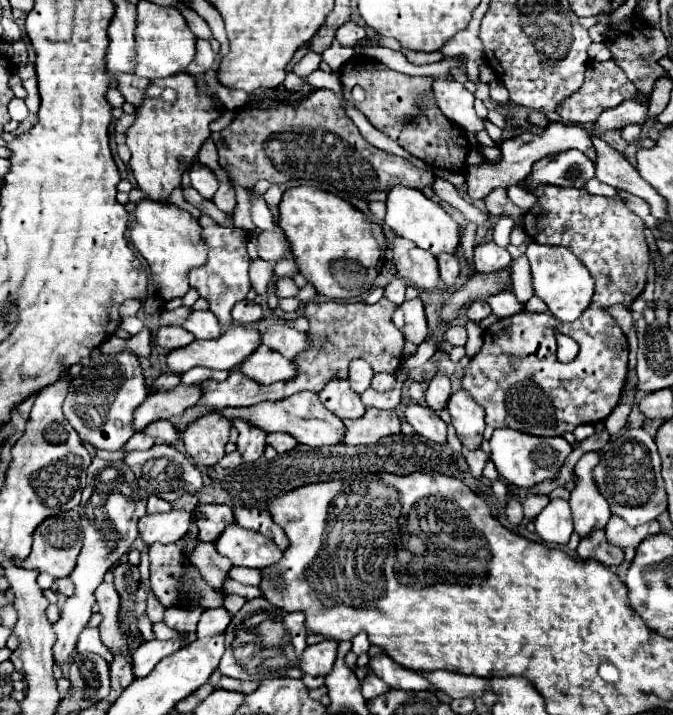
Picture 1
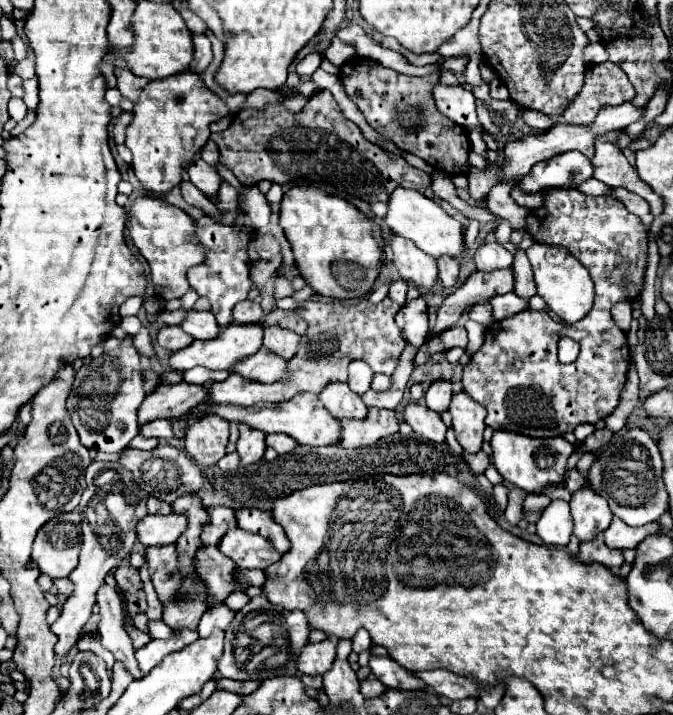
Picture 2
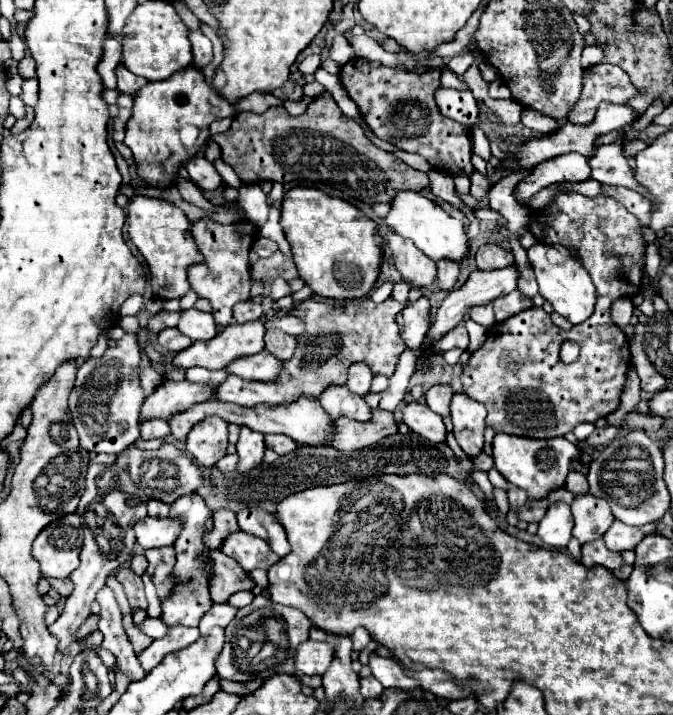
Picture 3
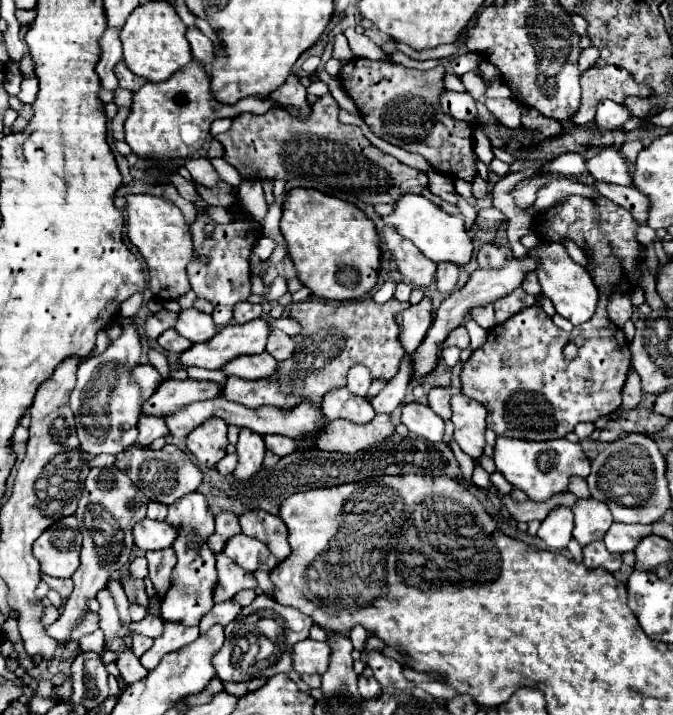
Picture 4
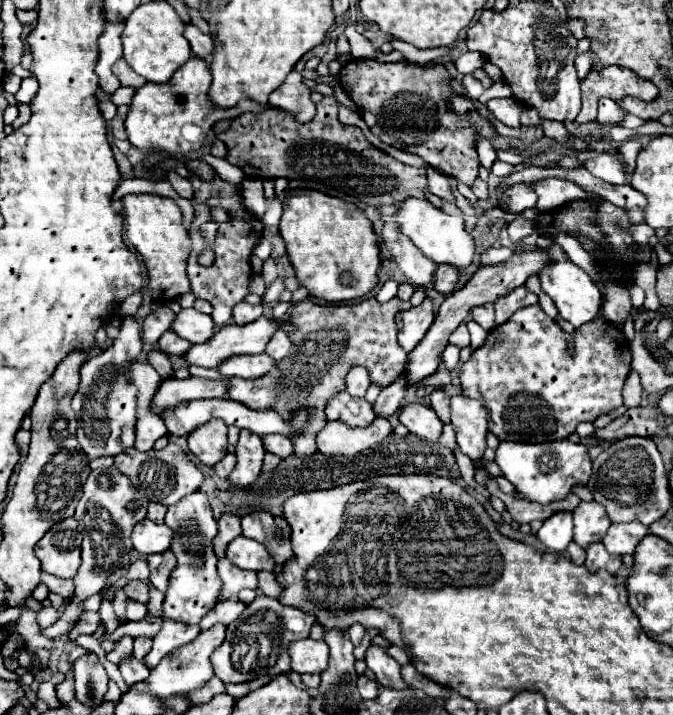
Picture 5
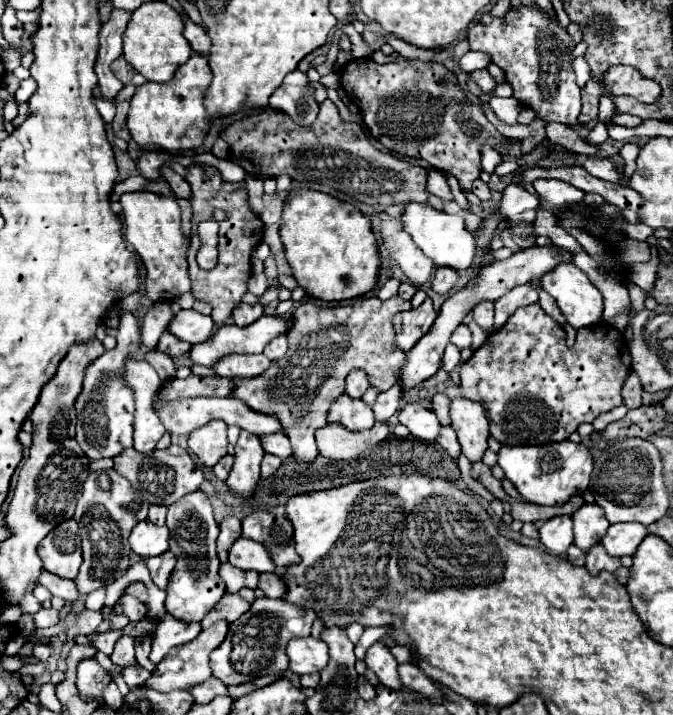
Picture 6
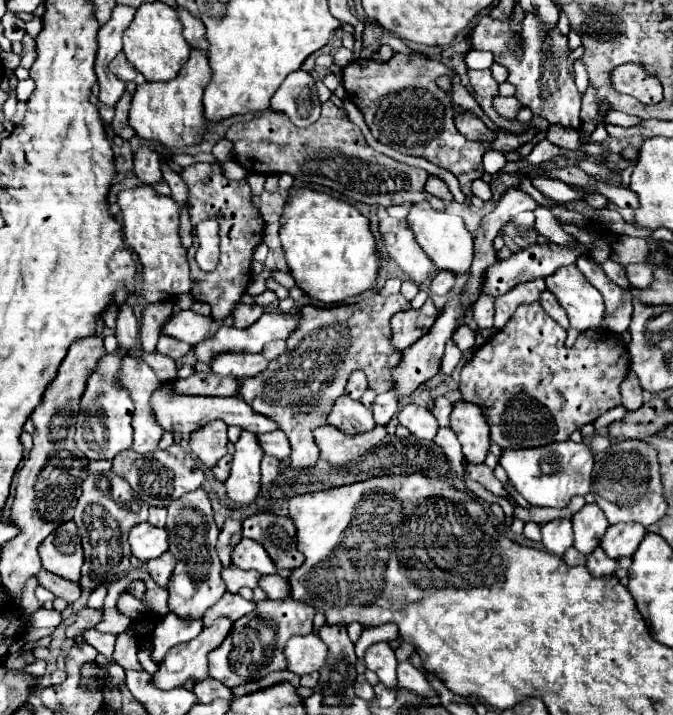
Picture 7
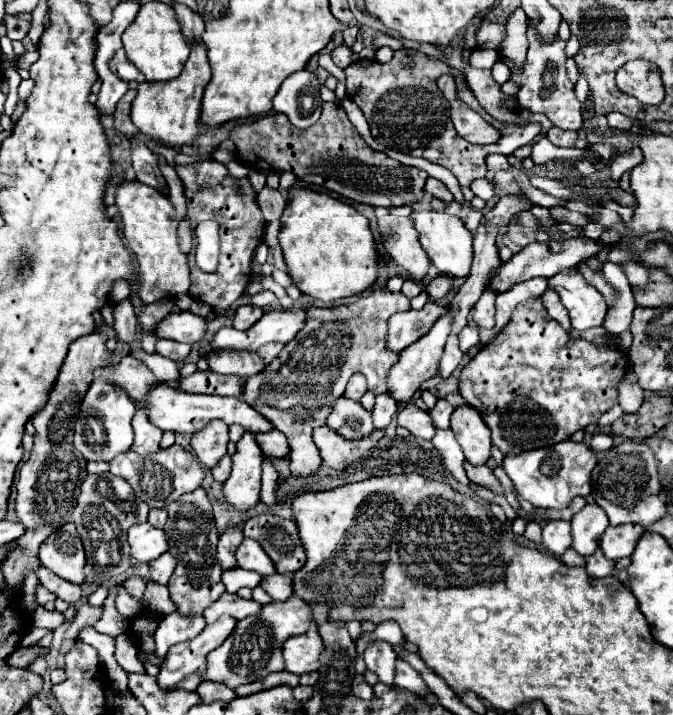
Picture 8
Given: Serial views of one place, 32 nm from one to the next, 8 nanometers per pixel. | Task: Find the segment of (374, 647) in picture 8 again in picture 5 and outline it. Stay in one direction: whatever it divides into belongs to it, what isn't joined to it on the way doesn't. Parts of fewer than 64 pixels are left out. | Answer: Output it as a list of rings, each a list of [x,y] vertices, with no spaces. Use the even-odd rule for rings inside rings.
[[[370,646],[366,650],[366,664],[376,674],[376,680],[380,686],[396,688],[396,690],[408,688],[408,684],[404,684],[404,680],[402,680],[400,664],[394,658],[390,658],[382,648]]]

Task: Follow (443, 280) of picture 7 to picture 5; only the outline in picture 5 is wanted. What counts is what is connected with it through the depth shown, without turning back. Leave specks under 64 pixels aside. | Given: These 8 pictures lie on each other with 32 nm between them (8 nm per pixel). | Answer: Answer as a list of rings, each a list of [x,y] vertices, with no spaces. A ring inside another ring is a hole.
[[[438,264],[436,278],[434,278],[434,288],[442,294],[452,294],[458,282],[458,268],[452,268],[450,264]]]

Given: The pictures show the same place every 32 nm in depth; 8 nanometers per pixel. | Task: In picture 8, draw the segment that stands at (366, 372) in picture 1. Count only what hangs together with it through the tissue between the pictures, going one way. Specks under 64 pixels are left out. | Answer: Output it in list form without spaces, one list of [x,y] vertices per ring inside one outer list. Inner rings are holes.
[[[358,372],[358,374],[354,374],[354,376],[350,378],[344,396],[350,398],[350,400],[360,400],[364,392],[366,392],[366,380],[364,380],[364,376]]]

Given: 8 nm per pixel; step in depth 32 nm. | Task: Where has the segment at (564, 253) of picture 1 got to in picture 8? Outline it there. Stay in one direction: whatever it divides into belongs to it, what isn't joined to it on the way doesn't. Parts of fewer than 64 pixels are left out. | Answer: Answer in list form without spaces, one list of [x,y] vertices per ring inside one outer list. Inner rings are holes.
[[[568,268],[568,272],[558,272],[548,278],[548,288],[556,290],[560,296],[560,302],[570,314],[572,328],[586,330],[604,322],[608,306],[602,294],[590,286],[576,268]]]

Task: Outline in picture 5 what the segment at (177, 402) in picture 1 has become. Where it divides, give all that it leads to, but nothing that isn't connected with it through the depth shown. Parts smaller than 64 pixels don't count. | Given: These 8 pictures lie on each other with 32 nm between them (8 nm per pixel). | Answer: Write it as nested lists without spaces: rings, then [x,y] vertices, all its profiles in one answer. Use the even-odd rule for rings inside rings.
[[[168,378],[160,384],[156,396],[152,398],[150,410],[158,414],[158,412],[164,412],[164,408],[176,408],[176,404],[184,404],[188,400],[222,398],[222,396],[226,396],[226,382],[222,382],[222,380]]]

